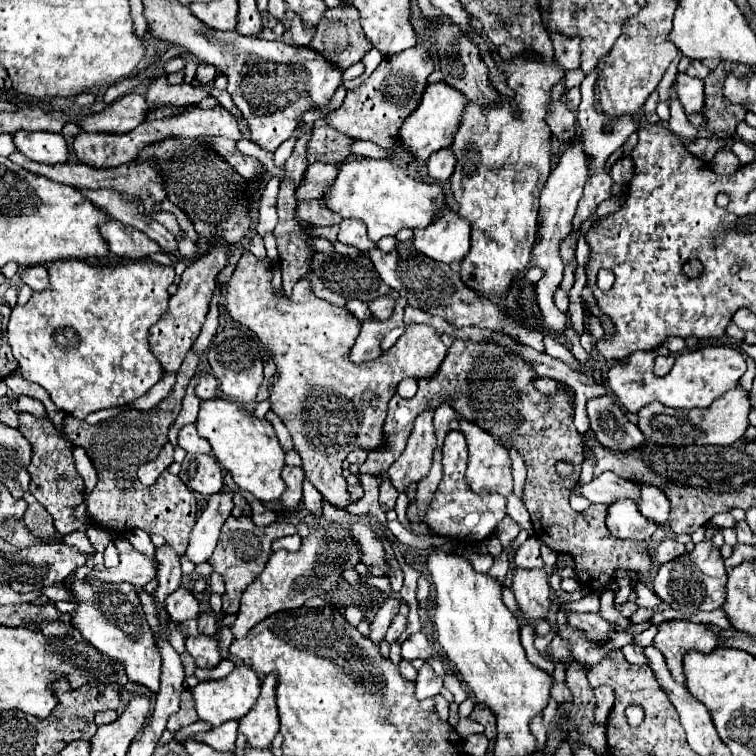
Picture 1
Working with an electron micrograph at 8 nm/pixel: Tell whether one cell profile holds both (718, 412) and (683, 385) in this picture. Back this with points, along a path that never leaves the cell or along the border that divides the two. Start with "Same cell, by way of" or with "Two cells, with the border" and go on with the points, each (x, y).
Two cells, with the border (637, 413), (644, 406), (655, 401), (669, 407), (670, 411), (707, 408), (722, 394), (729, 392), (732, 388), (735, 388), (735, 385), (738, 385)

